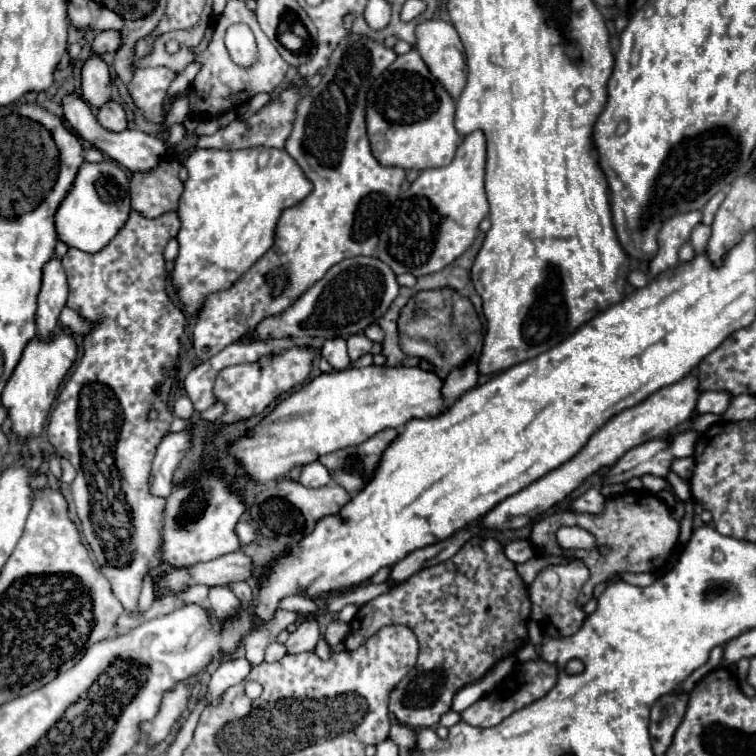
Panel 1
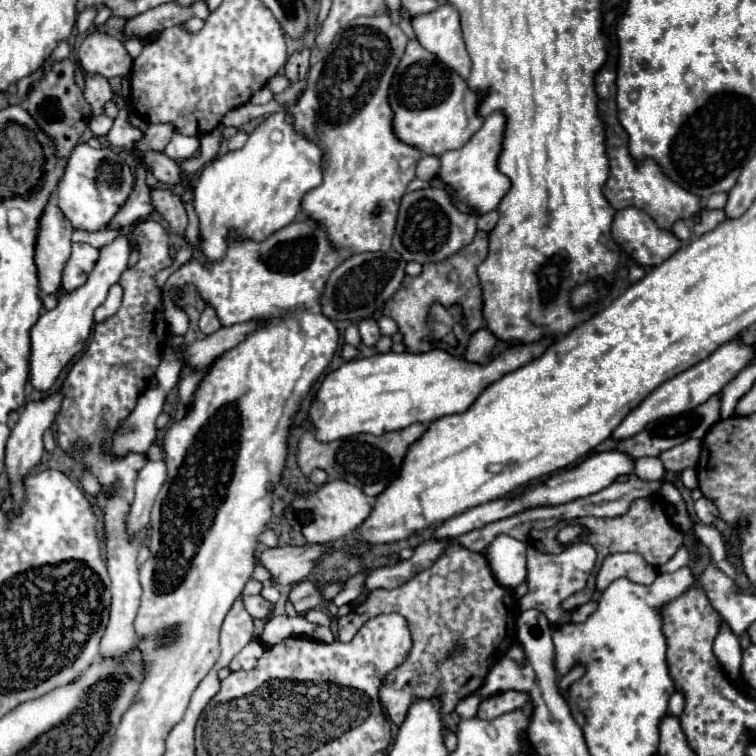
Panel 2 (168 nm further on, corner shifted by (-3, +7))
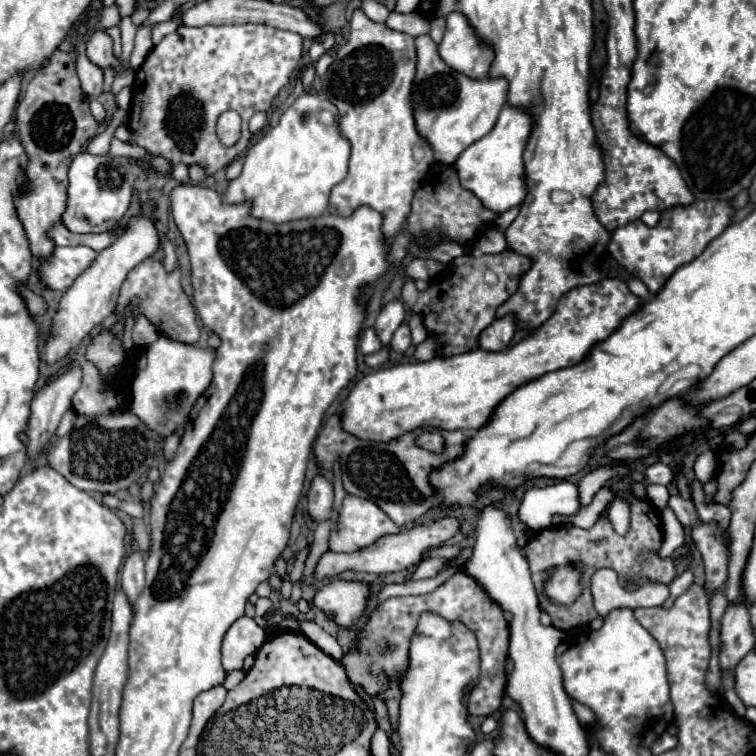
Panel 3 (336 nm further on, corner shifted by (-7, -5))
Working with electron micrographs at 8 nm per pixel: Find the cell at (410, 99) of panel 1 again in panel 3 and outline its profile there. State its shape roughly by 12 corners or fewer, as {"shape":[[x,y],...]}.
{"shape":[[415,38],[413,118],[439,164],[481,140],[505,78],[449,68]]}

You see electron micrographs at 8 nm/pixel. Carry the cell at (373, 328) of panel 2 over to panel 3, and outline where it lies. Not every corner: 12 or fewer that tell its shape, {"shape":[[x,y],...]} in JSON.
{"shape":[[391,300],[375,322],[383,346],[405,320],[401,300]]}

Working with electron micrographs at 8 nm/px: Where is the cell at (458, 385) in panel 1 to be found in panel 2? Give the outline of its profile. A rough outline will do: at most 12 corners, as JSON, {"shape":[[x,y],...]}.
{"shape":[[489,328],[471,334],[469,362],[487,362],[497,338]]}

